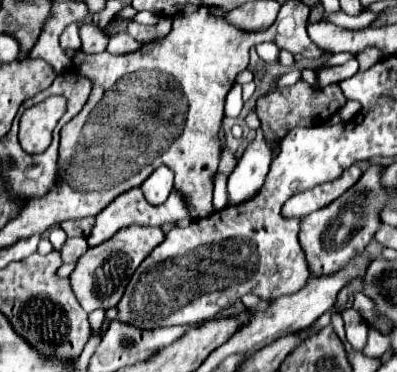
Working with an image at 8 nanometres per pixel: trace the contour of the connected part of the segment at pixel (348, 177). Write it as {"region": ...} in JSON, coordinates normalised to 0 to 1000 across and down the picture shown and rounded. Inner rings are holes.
{"region":[[[884,446],[874,452],[859,478],[839,484],[839,489],[824,489],[824,495],[804,495],[783,511],[768,511],[768,516],[753,516],[743,522],[733,538],[718,543],[708,575],[718,586],[768,586],[773,575],[804,565],[804,559],[819,559],[824,548],[834,548],[839,538],[849,538],[864,516],[874,516],[909,473],[909,452],[904,446]]]}

